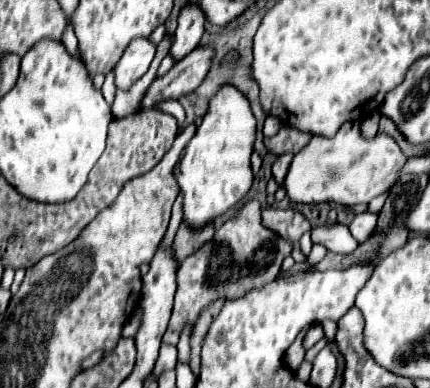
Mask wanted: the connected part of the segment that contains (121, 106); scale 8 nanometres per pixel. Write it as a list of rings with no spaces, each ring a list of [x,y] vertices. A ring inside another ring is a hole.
[[[163,40],[163,42],[157,46],[157,54],[155,54],[153,64],[149,66],[149,70],[147,70],[129,90],[117,90],[117,98],[115,98],[115,104],[113,104],[113,108],[111,108],[115,118],[123,118],[123,116],[129,116],[129,114],[137,112],[139,102],[141,102],[145,90],[149,88],[149,84],[153,82],[161,60],[167,56],[167,50],[169,50],[169,48],[167,48],[167,42]]]

